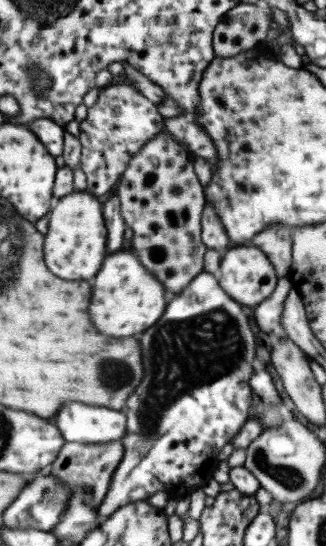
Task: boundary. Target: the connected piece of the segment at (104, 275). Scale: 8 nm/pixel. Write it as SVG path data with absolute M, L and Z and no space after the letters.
M129 248L108 254L105 265L92 281L94 299L90 305L96 327L110 337L128 337L149 330L161 321L171 296L167 287L150 271Z

